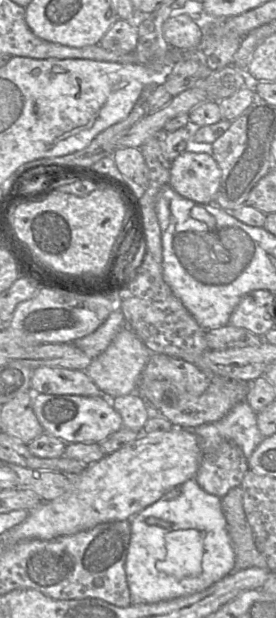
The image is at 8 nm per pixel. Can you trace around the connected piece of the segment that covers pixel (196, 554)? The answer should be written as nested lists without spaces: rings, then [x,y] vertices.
[[[195,529],[170,531],[165,536],[167,556],[157,561],[157,570],[176,578],[195,578],[202,572],[204,553],[201,532]]]

